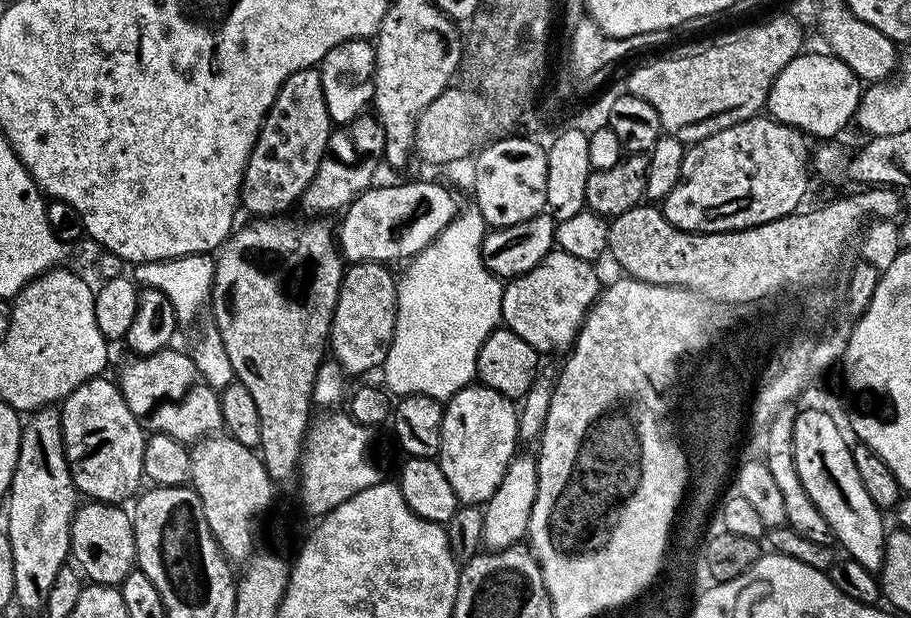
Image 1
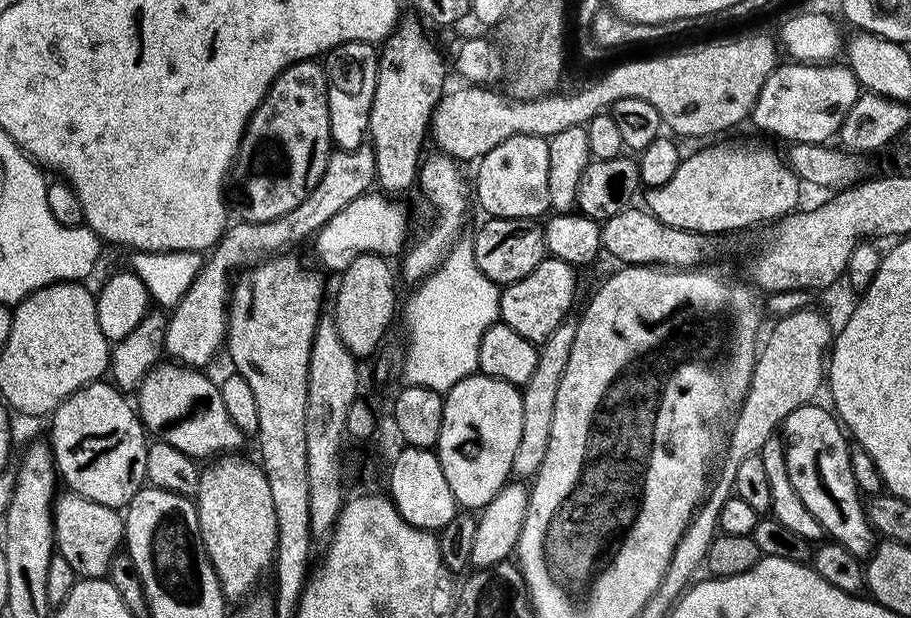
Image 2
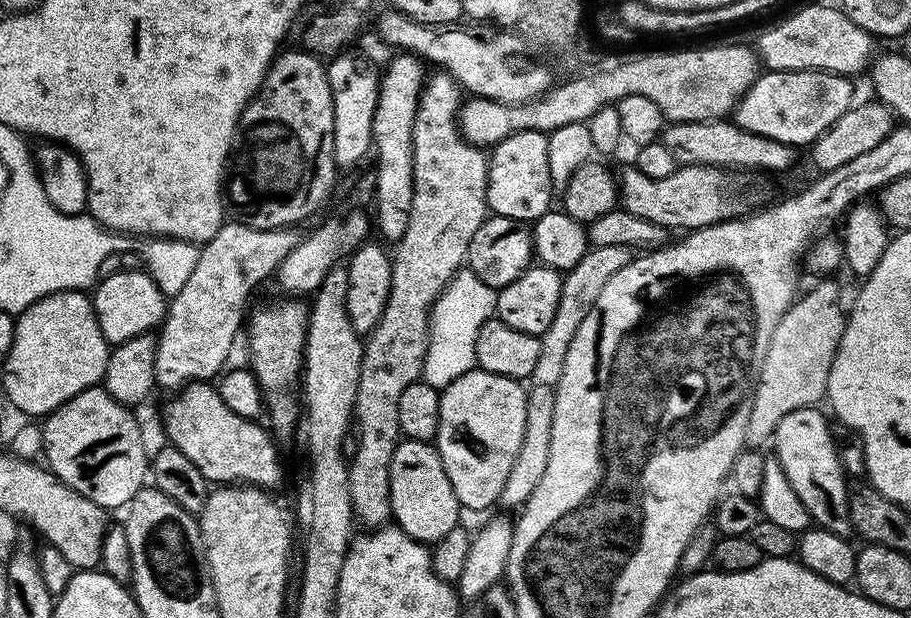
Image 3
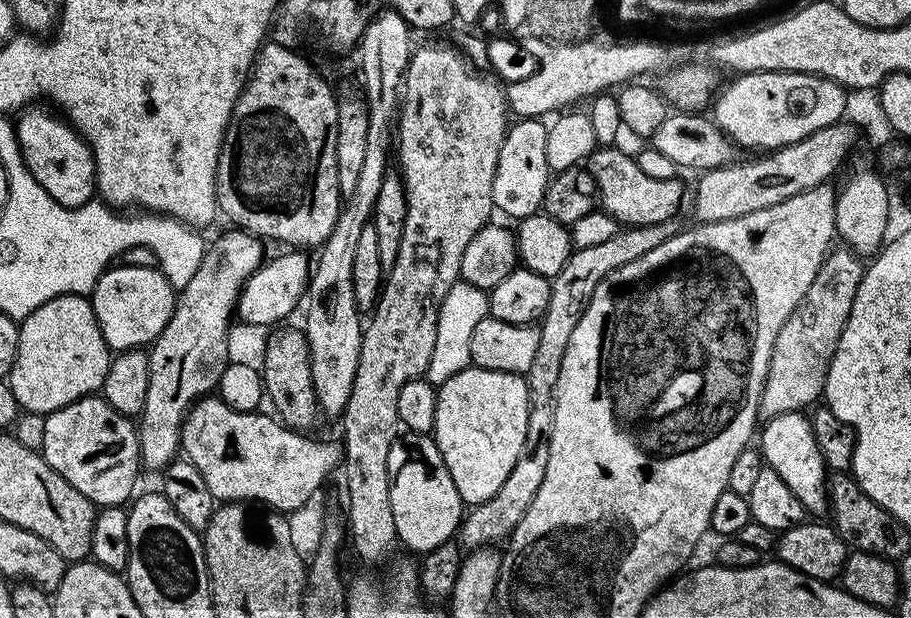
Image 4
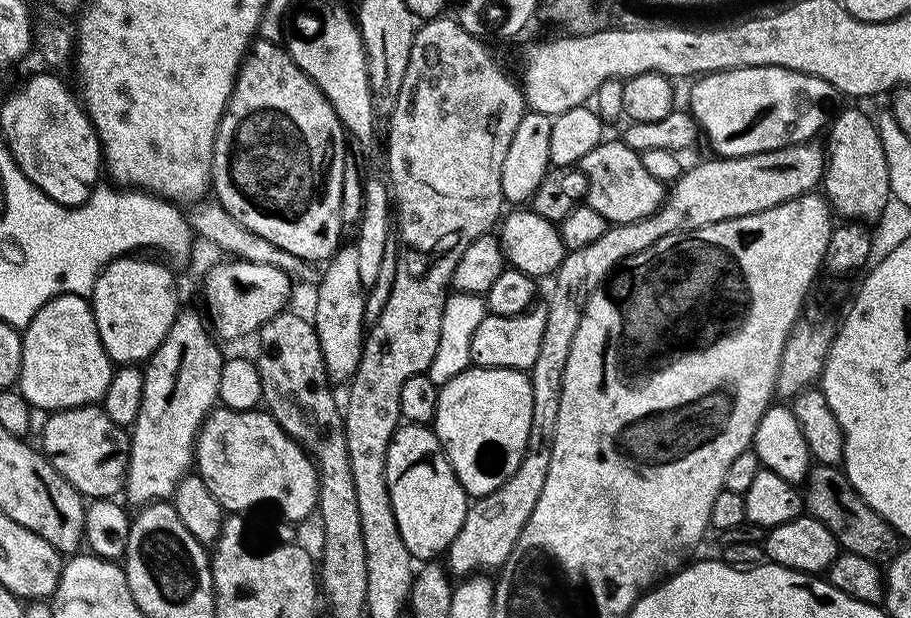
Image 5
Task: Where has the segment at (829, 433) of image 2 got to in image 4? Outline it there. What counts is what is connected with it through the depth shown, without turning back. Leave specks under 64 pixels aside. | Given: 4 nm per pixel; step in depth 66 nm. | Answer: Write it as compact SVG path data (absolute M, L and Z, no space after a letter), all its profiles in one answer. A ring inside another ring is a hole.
M791 412L769 417L765 424L758 436L758 448L765 465L774 469L786 482L786 486L794 491L807 515L814 518L825 517L830 510L827 491L828 469L814 440L811 419L805 413Z

